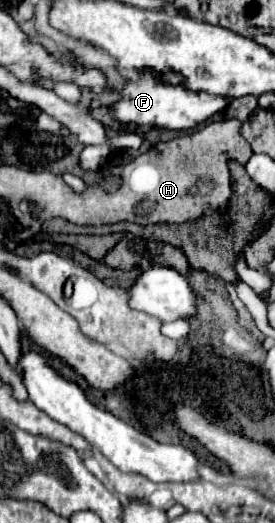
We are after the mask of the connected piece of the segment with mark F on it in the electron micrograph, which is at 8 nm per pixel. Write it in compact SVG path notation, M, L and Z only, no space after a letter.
M139 71L139 75L141 81L129 81L123 89L123 99L113 105L113 115L121 123L155 125L163 129L191 129L227 105L225 99L217 95L195 93L175 85L157 85L157 75L153 71Z

